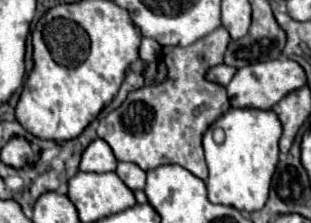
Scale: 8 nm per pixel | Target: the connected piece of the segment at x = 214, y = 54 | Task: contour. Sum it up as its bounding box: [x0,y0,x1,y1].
[97,26,231,180]

